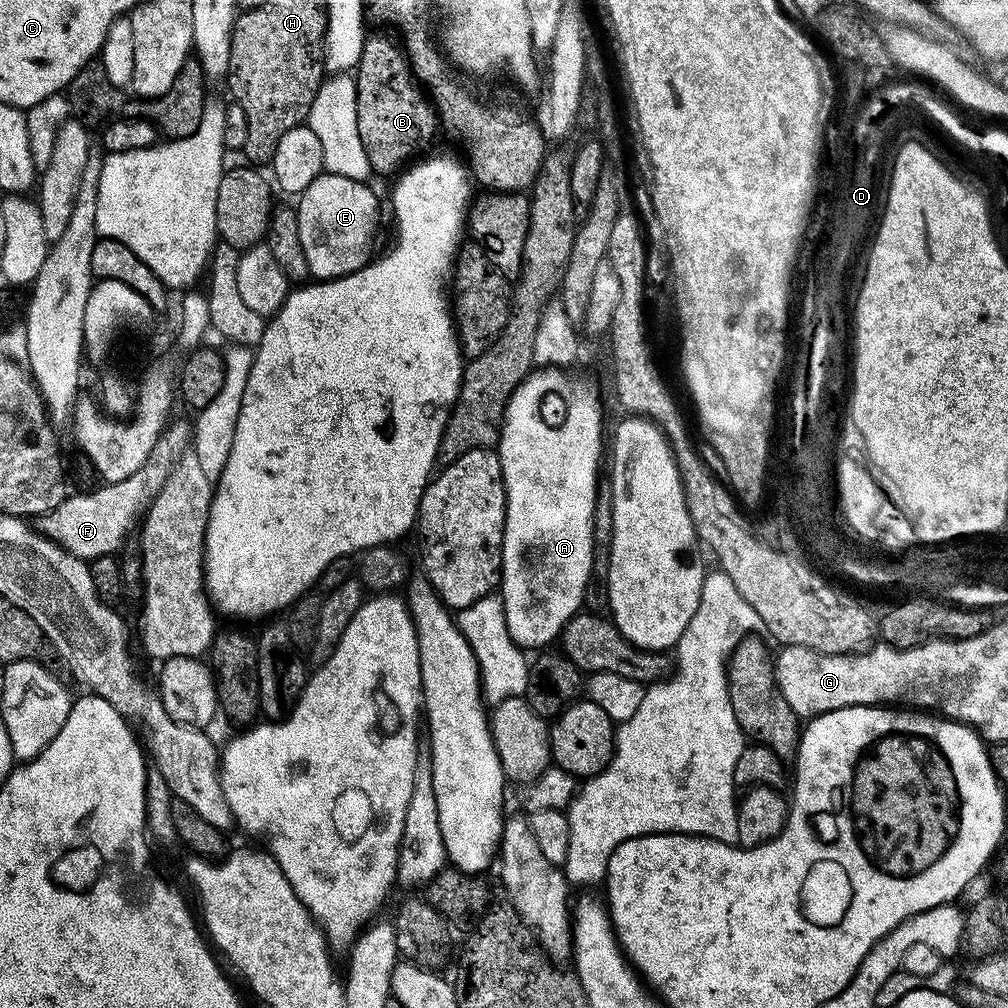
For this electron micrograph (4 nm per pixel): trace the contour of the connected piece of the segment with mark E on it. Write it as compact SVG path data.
M324 172L305 192L299 193L300 204L295 205L298 222L298 238L302 242L302 250L306 250L306 262L309 273L317 281L337 280L343 276L354 274L359 268L369 263L372 252L372 239L376 236L376 223L380 220L380 204L369 185L363 180L346 178L333 172Z

